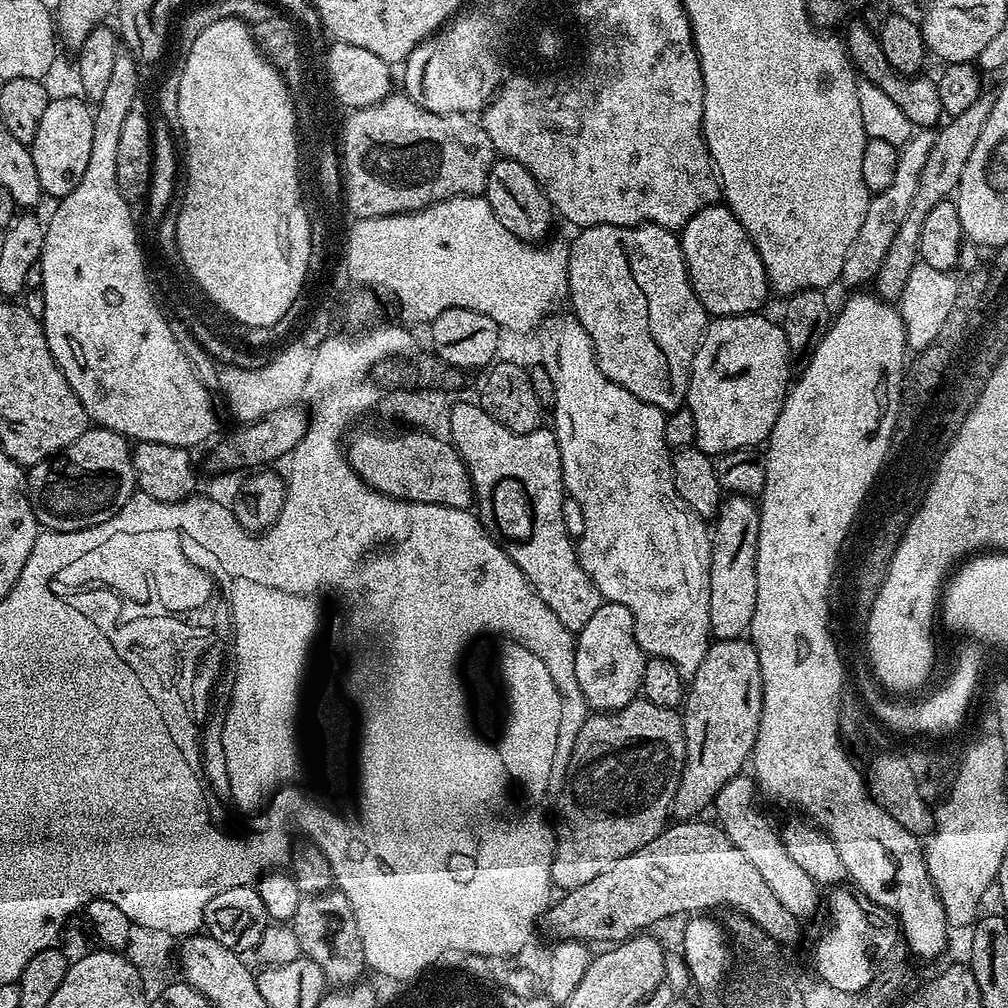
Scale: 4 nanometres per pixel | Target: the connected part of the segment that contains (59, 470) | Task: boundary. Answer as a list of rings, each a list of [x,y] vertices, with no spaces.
[[[89,426],[70,446],[31,465],[26,472],[26,487],[34,518],[41,529],[73,532],[98,526],[114,518],[137,491],[130,441],[109,428]]]

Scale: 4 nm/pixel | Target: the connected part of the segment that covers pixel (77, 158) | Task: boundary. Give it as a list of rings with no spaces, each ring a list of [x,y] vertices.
[[[79,95],[76,96],[60,96],[57,100],[56,97],[49,99],[46,110],[42,114],[42,122],[38,122],[38,134],[34,134],[34,142],[30,146],[34,158],[34,170],[38,170],[40,190],[45,197],[59,198],[70,194],[70,190],[74,190],[74,186],[82,182],[82,174],[90,162],[90,145],[94,139],[93,109]]]

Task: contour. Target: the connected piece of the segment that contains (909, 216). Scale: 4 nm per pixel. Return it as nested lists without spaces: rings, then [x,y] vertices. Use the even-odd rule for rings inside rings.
[[[988,90],[981,91],[974,106],[970,106],[962,114],[951,117],[936,132],[934,148],[930,150],[930,156],[922,166],[922,176],[918,178],[918,188],[914,190],[914,198],[910,200],[910,210],[906,210],[906,218],[898,226],[898,234],[894,234],[894,242],[890,242],[890,250],[886,258],[882,258],[882,266],[875,276],[875,295],[892,302],[903,293],[910,270],[917,264],[920,254],[922,222],[926,222],[926,214],[930,214],[933,206],[938,206],[938,202],[949,199],[955,193],[962,178],[962,170],[966,167],[966,158],[970,158],[970,150],[974,148],[974,142],[978,140],[978,134],[982,132],[982,126],[986,124],[986,118],[990,116],[995,101],[996,97],[991,91],[989,93]]]

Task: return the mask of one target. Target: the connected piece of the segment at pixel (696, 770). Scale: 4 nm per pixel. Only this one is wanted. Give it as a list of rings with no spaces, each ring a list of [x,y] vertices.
[[[751,639],[716,640],[709,643],[702,666],[690,677],[682,705],[684,721],[684,769],[672,799],[671,815],[683,822],[701,815],[704,807],[711,805],[716,796],[734,777],[741,775],[749,763],[756,735],[760,729],[760,711],[764,705],[764,683],[756,647]]]

